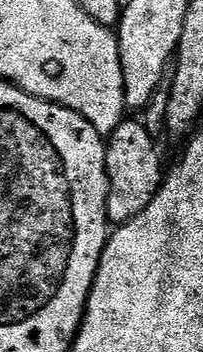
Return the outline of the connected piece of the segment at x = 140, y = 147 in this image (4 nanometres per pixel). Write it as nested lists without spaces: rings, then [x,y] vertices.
[[[124,120],[105,139],[106,175],[110,185],[110,195],[106,201],[106,217],[111,223],[121,224],[140,216],[152,204],[156,192],[162,186],[164,165],[158,151],[159,139],[148,132],[142,121]]]

